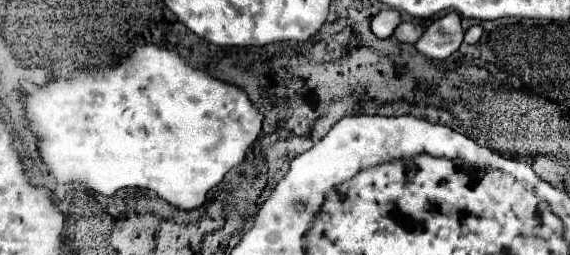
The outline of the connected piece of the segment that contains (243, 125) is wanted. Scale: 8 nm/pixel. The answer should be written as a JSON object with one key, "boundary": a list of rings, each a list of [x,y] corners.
{"boundary":[[[137,46],[135,52],[129,58],[125,58],[119,66],[97,66],[93,72],[79,72],[73,80],[59,78],[59,80],[47,82],[41,88],[33,86],[33,84],[25,84],[23,90],[27,94],[25,112],[27,112],[27,118],[31,122],[31,130],[41,138],[39,140],[41,158],[51,168],[51,174],[59,182],[83,182],[93,192],[101,192],[105,196],[111,196],[121,188],[149,188],[149,190],[157,192],[159,198],[167,200],[171,206],[177,206],[181,210],[199,208],[205,202],[207,192],[211,188],[215,188],[233,166],[243,162],[245,152],[259,136],[261,122],[263,122],[263,116],[253,108],[253,104],[249,102],[247,94],[241,88],[231,86],[227,82],[221,82],[203,70],[195,70],[175,50],[157,48],[157,46]]]}

